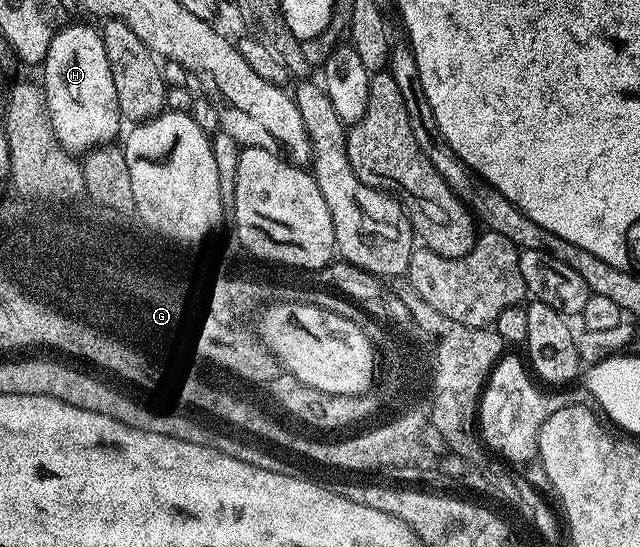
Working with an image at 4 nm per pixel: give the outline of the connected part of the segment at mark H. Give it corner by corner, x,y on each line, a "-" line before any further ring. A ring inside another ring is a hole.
76,24
67,26
52,38
41,61
40,83
49,97
50,115
61,145
70,153
83,154
89,148
98,148
118,136
118,103
112,86
112,74
106,51
97,27

